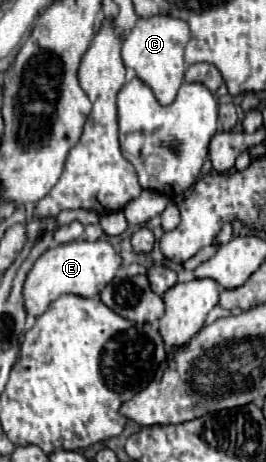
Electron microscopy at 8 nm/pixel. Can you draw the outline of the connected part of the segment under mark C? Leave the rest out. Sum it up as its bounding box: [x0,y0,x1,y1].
[123,16,191,104]

